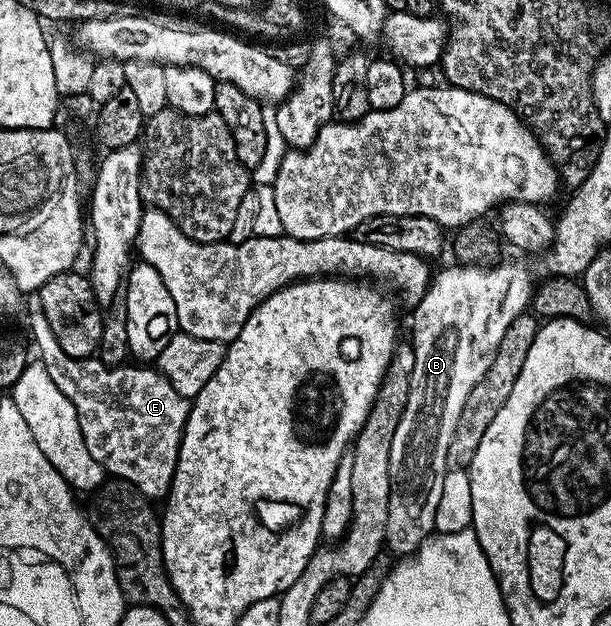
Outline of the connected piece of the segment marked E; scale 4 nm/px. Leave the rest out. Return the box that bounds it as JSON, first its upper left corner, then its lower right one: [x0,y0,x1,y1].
[26,299,190,499]

